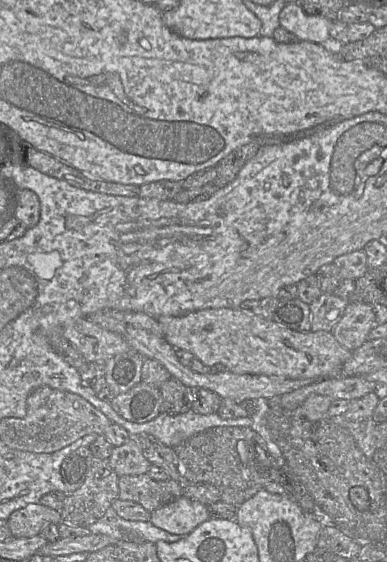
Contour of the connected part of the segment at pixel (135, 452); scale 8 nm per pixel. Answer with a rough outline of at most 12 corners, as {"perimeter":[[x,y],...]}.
{"perimeter":[[133,437],[109,460],[119,477],[145,474],[152,465]]}

